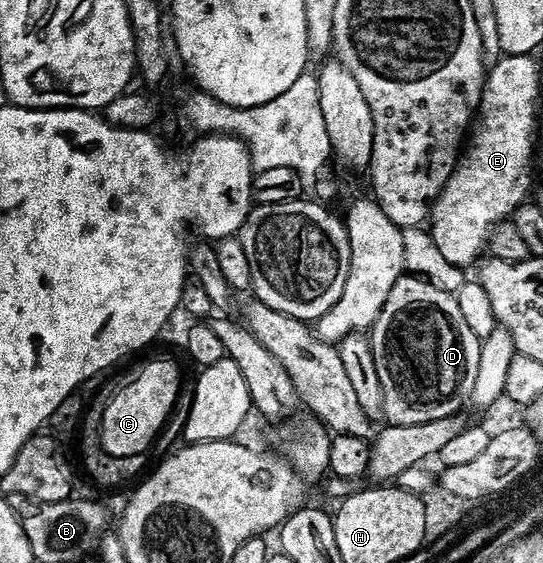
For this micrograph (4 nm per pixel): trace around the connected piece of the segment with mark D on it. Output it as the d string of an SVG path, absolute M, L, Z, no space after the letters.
M411 273L401 275L398 281L394 281L394 289L390 289L378 317L372 323L370 342L374 369L378 371L378 381L382 383L383 418L389 424L418 425L422 421L457 414L460 406L471 396L474 377L478 377L480 339L474 329L466 325L453 292L438 289L427 279Z

